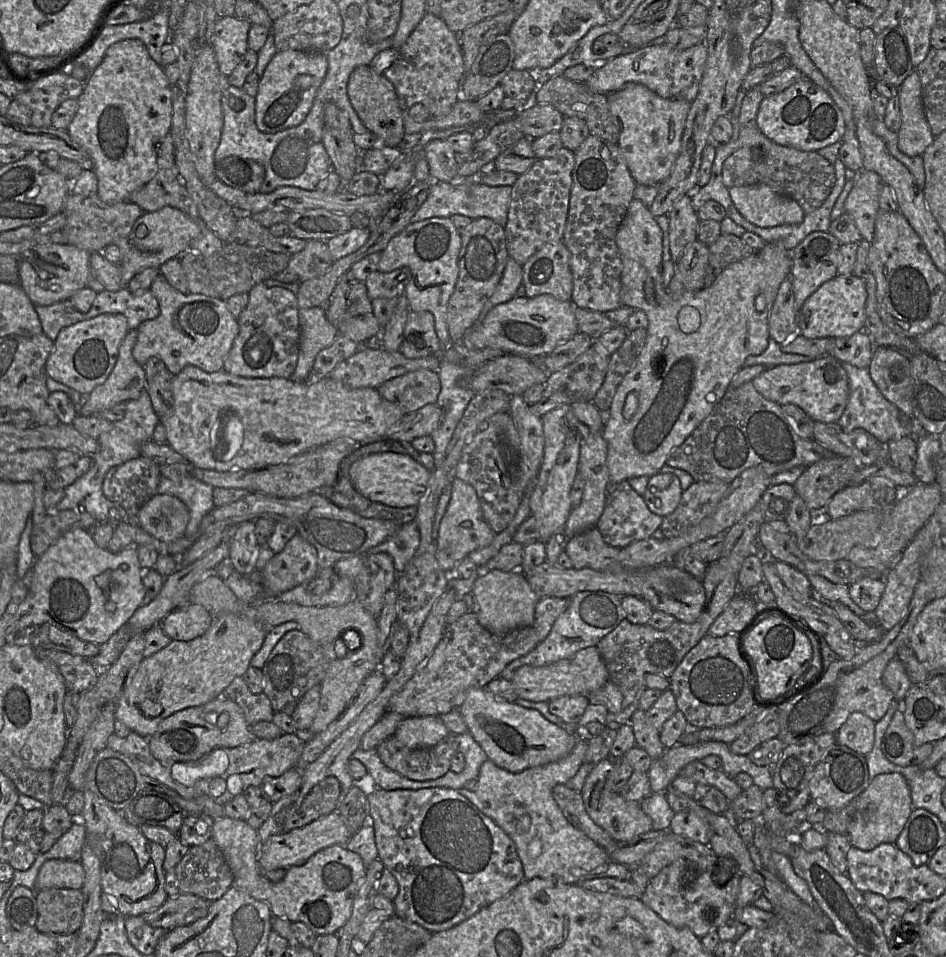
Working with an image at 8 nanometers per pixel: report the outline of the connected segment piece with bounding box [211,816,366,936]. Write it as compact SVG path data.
M227 816L214 819L211 839L222 851L234 876L234 885L256 900L266 902L273 916L290 922L302 922L314 934L334 934L351 917L354 900L366 877L361 857L345 845L334 845L318 851L304 864L291 866L279 882L271 882L260 874L258 831L245 820Z

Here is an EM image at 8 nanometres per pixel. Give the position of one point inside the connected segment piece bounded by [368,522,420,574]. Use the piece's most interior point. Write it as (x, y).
(402, 546)

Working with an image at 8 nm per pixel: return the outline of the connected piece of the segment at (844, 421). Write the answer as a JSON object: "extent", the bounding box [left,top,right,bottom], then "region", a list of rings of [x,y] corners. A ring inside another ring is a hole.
{"extent":[836,362,912,444],"region":[[[842,362],[842,367],[848,377],[849,397],[844,412],[836,423],[844,431],[864,429],[883,444],[912,434],[912,428],[903,426],[901,422],[903,414],[882,395],[870,377],[868,368],[857,368],[846,362]]]}

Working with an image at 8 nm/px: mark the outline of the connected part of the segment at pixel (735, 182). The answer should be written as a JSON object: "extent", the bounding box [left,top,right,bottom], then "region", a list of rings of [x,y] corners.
{"extent":[723,87,836,214],"region":[[[759,87],[745,93],[739,115],[738,147],[723,163],[723,183],[727,188],[768,185],[777,194],[796,201],[804,213],[809,214],[821,207],[830,195],[836,181],[834,165],[817,151],[801,151],[779,145],[763,135],[757,125],[763,98]]]}

